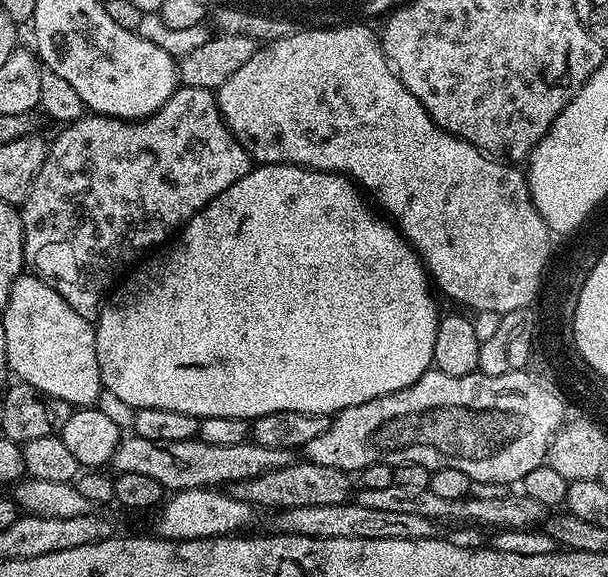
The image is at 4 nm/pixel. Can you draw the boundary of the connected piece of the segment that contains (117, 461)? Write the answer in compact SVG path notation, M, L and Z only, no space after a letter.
M132 434L121 437L118 448L110 463L116 474L138 472L150 476L164 486L165 491L175 492L190 488L224 488L233 482L250 480L262 476L267 470L277 470L289 466L294 461L293 451L282 448L262 448L254 441L242 444L206 444L196 438L186 440L142 440L142 436Z

